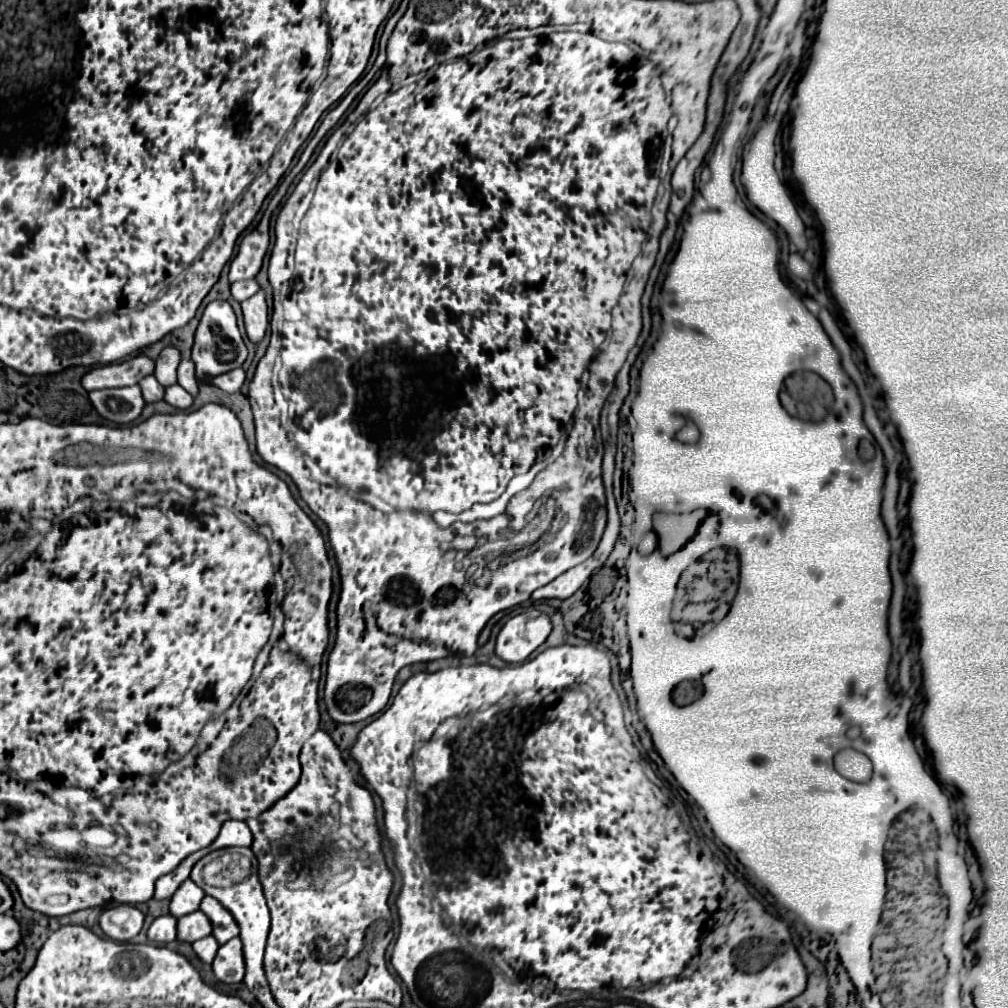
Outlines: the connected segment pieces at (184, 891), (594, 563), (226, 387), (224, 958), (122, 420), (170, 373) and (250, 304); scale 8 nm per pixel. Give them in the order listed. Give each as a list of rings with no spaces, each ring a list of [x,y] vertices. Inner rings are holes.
[[[188,878],[172,896],[170,900],[170,914],[180,918],[184,914],[196,912],[200,906],[200,900],[204,898],[204,892]]]
[[[604,530],[600,546],[592,554],[592,558],[578,564],[576,568],[570,568],[568,572],[564,572],[562,576],[552,580],[550,584],[534,590],[532,600],[542,600],[542,598],[560,598],[560,600],[564,600],[564,598],[570,598],[590,578],[592,572],[596,572],[598,568],[604,566],[606,558],[610,556],[610,552],[614,548],[614,546],[604,546],[604,542],[612,542],[612,534],[616,534],[616,530]]]
[[[236,368],[236,370],[230,370],[228,374],[220,374],[220,376],[214,376],[212,378],[212,384],[218,386],[222,392],[238,392],[244,384],[244,370],[242,368]]]
[[[232,938],[224,946],[218,948],[218,954],[212,962],[212,970],[216,980],[224,984],[238,984],[244,978],[244,956],[240,938]]]
[[[140,386],[94,390],[88,394],[96,412],[116,424],[128,424],[136,420],[144,408]]]
[[[164,348],[160,352],[160,356],[156,358],[156,370],[154,370],[154,376],[156,380],[168,388],[172,384],[176,384],[176,370],[178,370],[178,364],[180,364],[180,352],[176,348]]]
[[[256,292],[252,298],[242,302],[242,312],[244,312],[244,326],[246,326],[246,336],[258,344],[268,328],[268,306],[264,292]]]

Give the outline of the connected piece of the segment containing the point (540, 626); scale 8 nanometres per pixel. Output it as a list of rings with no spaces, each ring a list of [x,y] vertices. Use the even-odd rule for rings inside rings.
[[[528,610],[510,618],[496,638],[496,656],[508,664],[524,662],[550,634],[550,618],[542,612]]]

